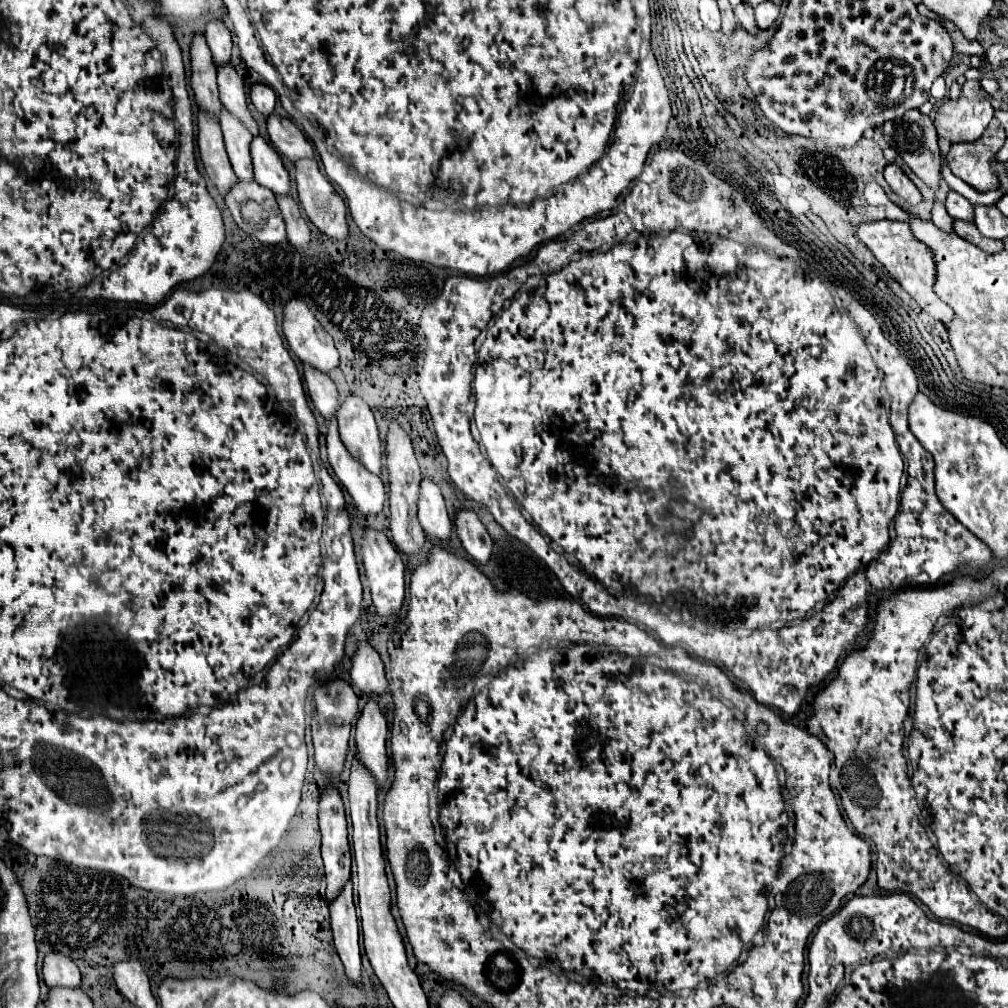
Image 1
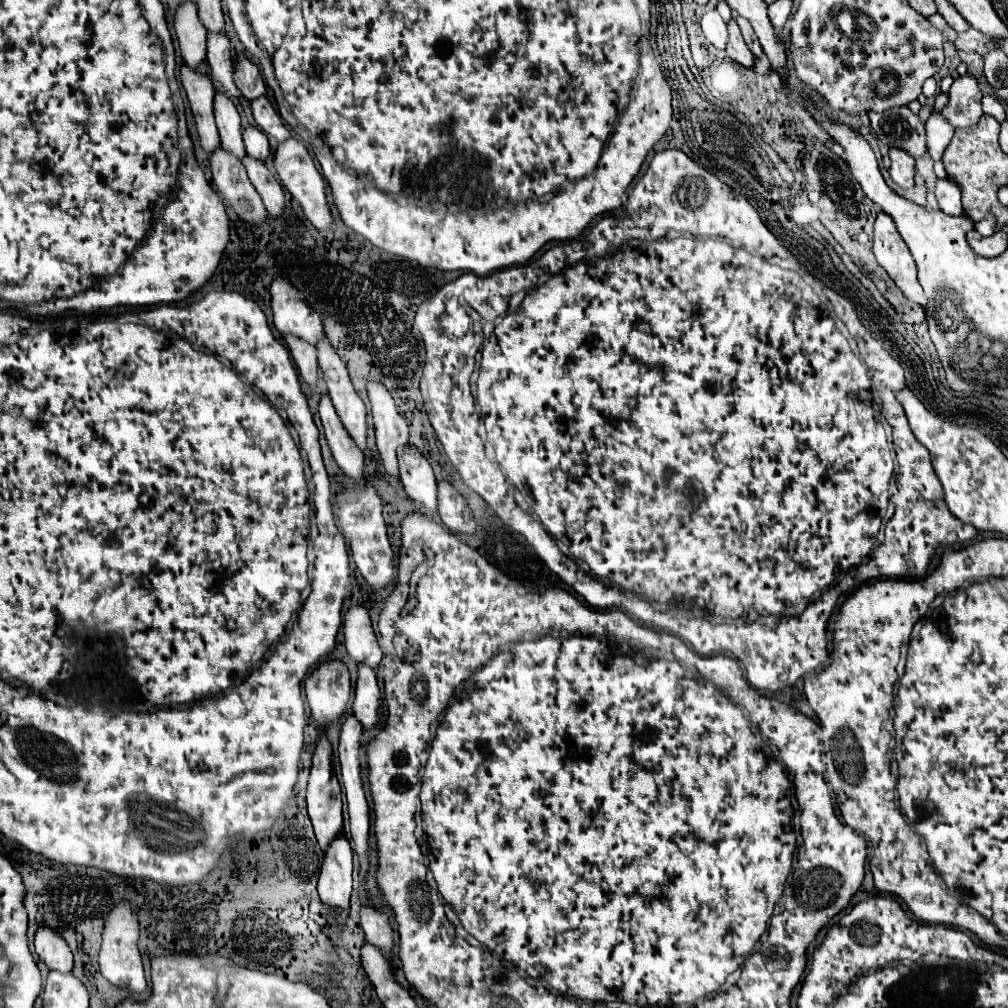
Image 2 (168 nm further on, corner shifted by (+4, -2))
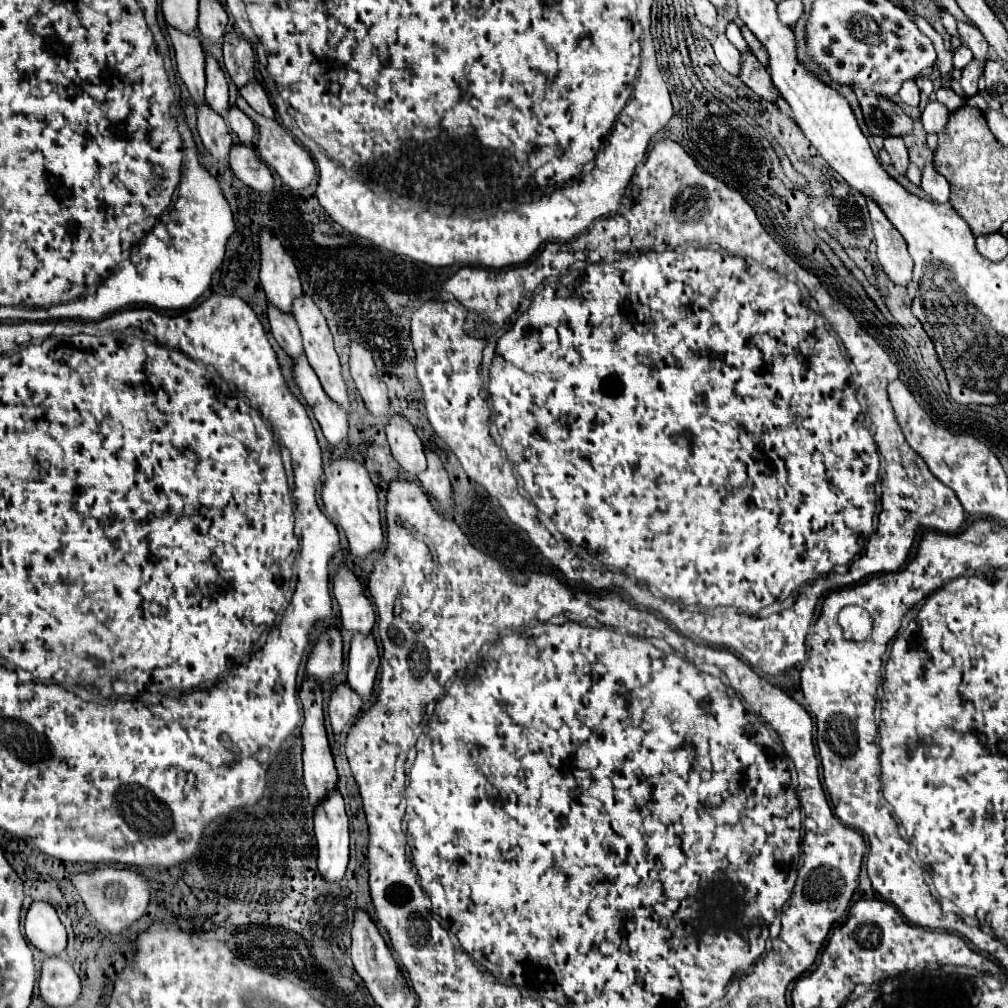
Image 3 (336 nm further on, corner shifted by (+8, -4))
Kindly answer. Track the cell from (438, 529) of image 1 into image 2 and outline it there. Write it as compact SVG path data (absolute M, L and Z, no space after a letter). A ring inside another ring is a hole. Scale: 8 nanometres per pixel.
M413 447L399 449L399 475L409 499L419 503L427 513L437 511L437 481L429 461Z

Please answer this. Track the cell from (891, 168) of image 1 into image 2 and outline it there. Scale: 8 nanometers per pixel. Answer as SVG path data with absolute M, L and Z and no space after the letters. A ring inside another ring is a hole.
M891 149L891 167L889 173L893 181L905 189L913 187L913 173L915 173L915 159L909 153L903 153L903 149Z

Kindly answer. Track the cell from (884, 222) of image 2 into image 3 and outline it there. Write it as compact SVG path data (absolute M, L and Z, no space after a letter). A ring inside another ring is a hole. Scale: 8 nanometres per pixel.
M867 199L869 215L873 223L873 233L877 241L877 259L885 271L885 275L901 285L907 287L911 283L911 257L907 253L905 239L899 235L899 231L891 225L891 221L885 217L885 213L879 209L879 205L871 199Z

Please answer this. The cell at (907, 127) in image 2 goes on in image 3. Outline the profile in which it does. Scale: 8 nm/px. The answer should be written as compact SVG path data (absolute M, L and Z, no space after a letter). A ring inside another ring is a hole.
M865 95L861 101L863 117L871 135L879 137L905 137L913 131L911 117L893 101Z

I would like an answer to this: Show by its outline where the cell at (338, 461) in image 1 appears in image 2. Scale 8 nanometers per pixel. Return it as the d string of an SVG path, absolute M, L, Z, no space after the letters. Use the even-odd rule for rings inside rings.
M321 395L319 415L325 427L327 443L331 447L331 453L337 465L353 481L361 481L363 479L363 451L355 445L355 441L351 441L347 429L343 429L343 423L339 421L339 415L335 413L335 407L331 405L331 399L327 395Z

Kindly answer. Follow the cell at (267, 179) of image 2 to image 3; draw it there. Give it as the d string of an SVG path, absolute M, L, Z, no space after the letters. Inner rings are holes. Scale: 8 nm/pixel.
M237 143L231 149L231 169L239 181L249 185L257 193L273 191L273 175L265 163L257 157L255 149L243 143Z

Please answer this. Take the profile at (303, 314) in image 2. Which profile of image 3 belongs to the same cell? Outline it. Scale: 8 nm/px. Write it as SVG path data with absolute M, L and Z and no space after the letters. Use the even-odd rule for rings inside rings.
M263 231L259 237L261 249L261 285L265 289L269 305L279 311L293 315L293 303L297 297L303 297L301 281L293 259L285 253L279 239L269 231Z

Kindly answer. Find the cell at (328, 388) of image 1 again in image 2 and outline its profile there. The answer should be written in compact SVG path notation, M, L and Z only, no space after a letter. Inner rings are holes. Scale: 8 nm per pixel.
M285 337L285 343L289 347L291 357L297 363L297 369L301 377L309 385L317 385L317 349L313 345L307 345L307 341L299 341L299 337Z

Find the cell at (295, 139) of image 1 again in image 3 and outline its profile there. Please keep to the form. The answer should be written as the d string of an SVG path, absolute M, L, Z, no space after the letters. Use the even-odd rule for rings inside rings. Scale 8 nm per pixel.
M251 81L249 87L241 87L241 89L239 89L239 95L241 95L259 115L263 115L263 117L267 117L267 119L273 119L273 117L275 117L273 107L271 107L271 103L269 103L269 97L267 97L265 89L263 89L257 81Z

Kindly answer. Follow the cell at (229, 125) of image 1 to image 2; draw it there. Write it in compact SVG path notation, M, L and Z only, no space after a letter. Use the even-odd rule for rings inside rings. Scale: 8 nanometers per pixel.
M215 93L215 121L221 135L221 145L229 149L235 157L243 159L245 147L241 139L241 117L233 105L233 101L225 93Z

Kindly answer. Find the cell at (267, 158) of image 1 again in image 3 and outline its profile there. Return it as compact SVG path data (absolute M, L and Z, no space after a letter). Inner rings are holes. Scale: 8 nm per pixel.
M231 107L229 113L227 113L227 121L229 121L229 127L239 137L241 143L253 145L253 141L255 141L255 123L243 111L239 111L237 107Z

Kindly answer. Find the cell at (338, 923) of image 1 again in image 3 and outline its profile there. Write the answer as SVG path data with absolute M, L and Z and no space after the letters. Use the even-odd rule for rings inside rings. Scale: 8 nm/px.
M339 791L315 811L317 837L317 869L325 881L339 883L345 877L349 863L349 825Z

